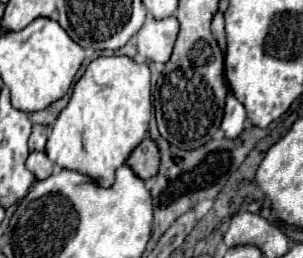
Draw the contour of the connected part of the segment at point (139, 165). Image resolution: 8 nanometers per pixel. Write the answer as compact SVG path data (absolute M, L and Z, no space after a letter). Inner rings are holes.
M145 138L127 158L127 166L131 166L133 172L143 180L155 176L157 168L159 168L159 148L157 148L157 144L151 138Z

